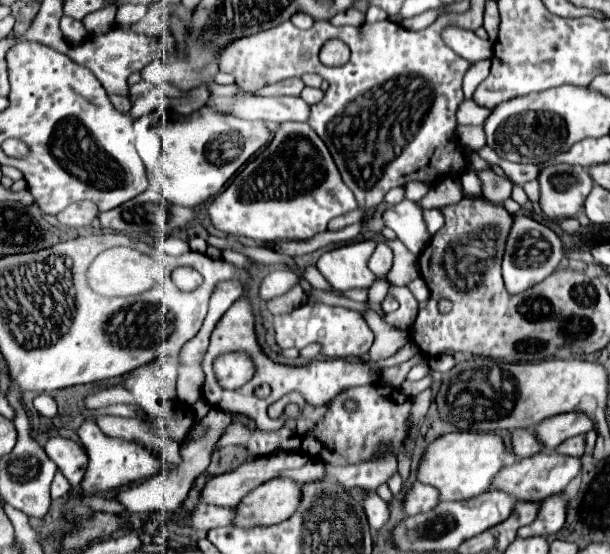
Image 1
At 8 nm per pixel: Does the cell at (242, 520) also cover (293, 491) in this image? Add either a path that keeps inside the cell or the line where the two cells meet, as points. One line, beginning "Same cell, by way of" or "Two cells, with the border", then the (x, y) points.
Same cell, by way of (246, 520), (272, 504)

